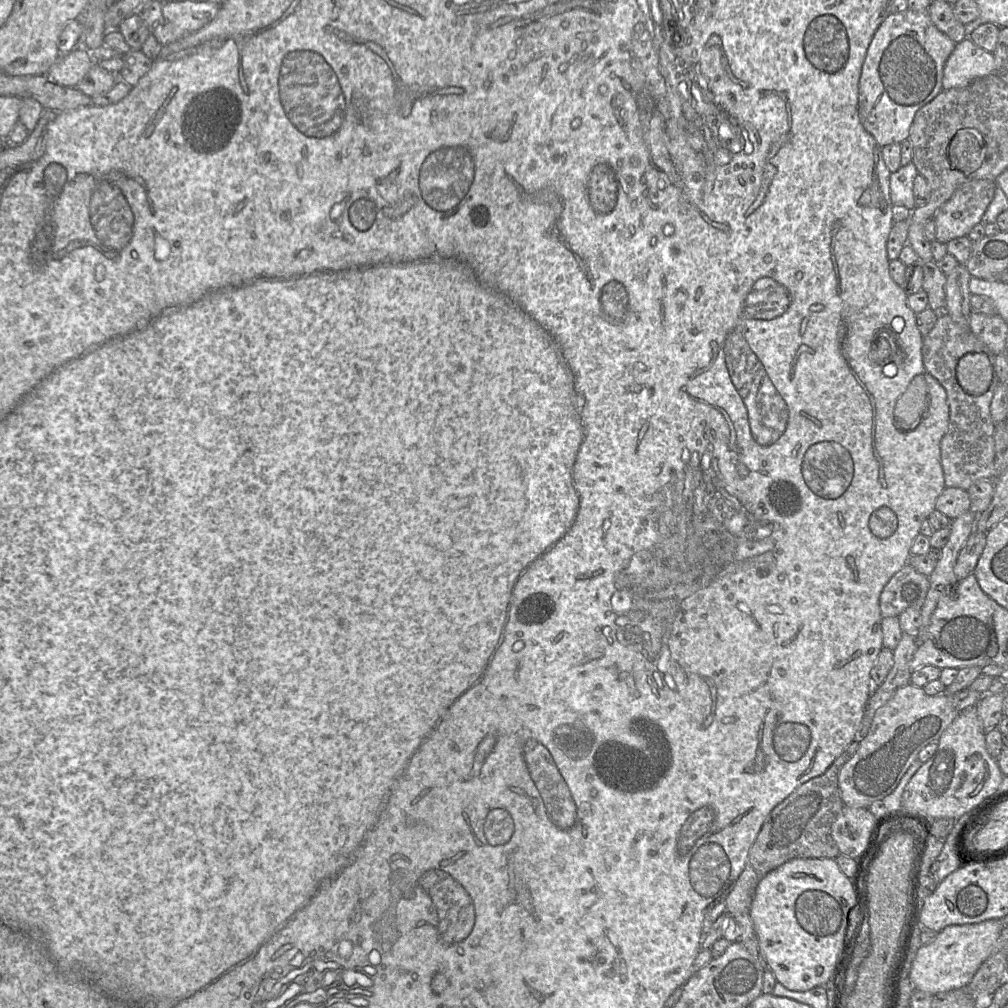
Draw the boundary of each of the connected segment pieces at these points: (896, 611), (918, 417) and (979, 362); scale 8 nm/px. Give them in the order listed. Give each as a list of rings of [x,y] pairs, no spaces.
[[[910,564],[892,576],[880,596],[882,617],[899,617],[909,607],[922,608],[929,590],[929,577]]]
[[[916,376],[906,391],[899,397],[895,406],[895,419],[906,430],[914,430],[927,412],[930,404],[928,386],[922,376]]]
[[[967,353],[958,361],[956,376],[966,393],[979,396],[991,386],[993,364],[985,353]]]

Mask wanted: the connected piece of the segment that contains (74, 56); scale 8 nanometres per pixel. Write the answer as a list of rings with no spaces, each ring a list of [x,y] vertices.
[[[78,45],[70,52],[61,54],[47,71],[46,77],[61,86],[76,87],[94,63],[95,58],[90,51]]]

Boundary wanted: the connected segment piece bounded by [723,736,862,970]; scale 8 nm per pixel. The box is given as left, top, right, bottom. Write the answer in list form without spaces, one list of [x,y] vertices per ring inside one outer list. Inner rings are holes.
[[[857,736],[825,773],[800,785],[770,812],[749,850],[744,870],[723,898],[726,912],[736,920],[740,930],[739,941],[758,960],[763,970],[769,968],[759,948],[750,916],[755,888],[766,874],[789,860],[796,858],[835,859],[840,854],[830,832],[832,823],[844,807],[838,785],[838,774],[841,767],[856,753],[861,739]]]

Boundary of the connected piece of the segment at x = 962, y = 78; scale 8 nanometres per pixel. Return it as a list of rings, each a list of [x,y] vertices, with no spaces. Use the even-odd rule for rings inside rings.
[[[966,38],[956,44],[944,65],[942,88],[949,90],[964,87],[992,73],[995,73],[993,53]]]

